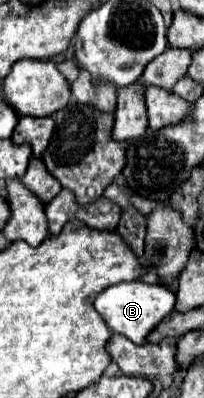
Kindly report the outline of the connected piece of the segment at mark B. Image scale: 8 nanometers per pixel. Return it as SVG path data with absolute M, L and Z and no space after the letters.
M130 280L130 282L118 282L106 290L102 290L96 300L94 308L104 318L108 328L112 332L124 334L132 342L144 344L150 330L154 330L172 310L174 310L176 294L160 284L146 284L142 280Z

